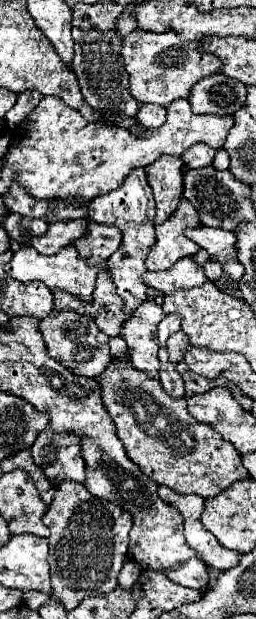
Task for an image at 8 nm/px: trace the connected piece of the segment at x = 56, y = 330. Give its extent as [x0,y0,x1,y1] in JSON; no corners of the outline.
[39,312,111,378]

